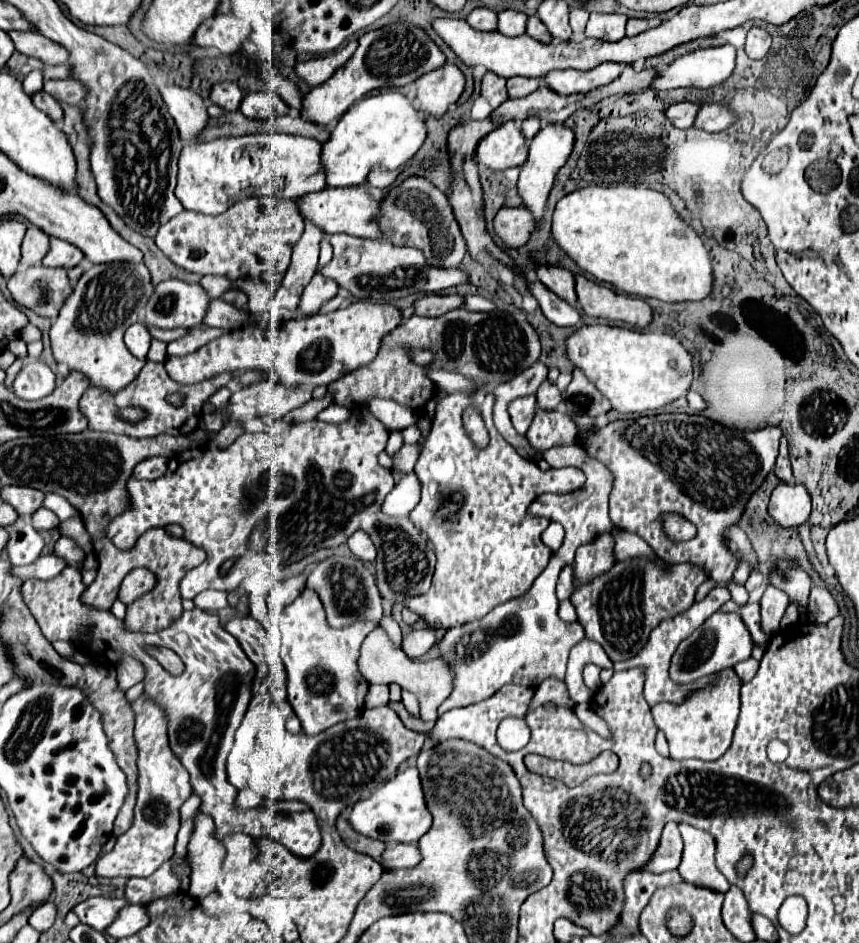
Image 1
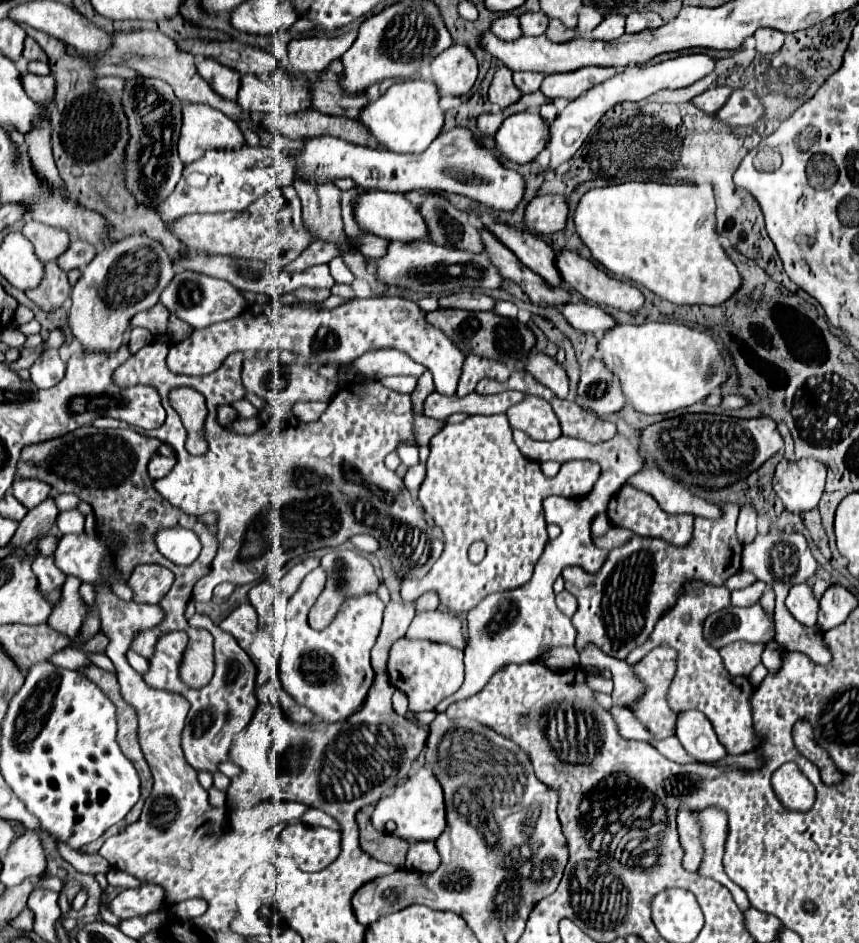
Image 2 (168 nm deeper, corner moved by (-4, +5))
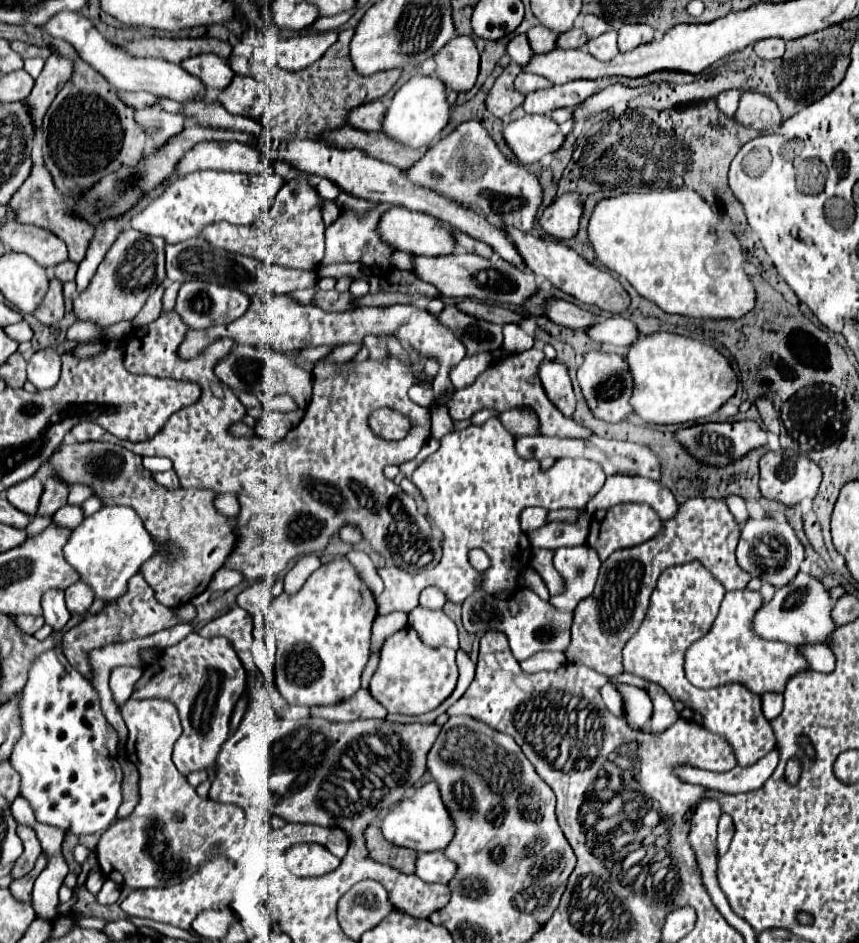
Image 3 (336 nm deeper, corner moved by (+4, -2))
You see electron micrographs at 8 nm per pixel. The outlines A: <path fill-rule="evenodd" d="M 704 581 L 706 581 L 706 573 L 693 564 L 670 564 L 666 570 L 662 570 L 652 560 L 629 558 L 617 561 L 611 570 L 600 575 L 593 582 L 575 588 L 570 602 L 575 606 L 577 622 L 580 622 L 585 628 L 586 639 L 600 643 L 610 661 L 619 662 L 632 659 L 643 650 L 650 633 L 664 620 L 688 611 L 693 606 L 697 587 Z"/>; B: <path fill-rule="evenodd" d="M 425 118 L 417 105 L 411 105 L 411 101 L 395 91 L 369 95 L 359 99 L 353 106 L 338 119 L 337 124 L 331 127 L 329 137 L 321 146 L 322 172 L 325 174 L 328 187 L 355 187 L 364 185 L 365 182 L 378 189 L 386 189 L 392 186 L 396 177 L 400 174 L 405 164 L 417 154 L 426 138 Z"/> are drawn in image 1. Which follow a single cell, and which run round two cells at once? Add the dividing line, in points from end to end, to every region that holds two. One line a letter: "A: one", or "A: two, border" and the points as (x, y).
A: one
B: two, border (402, 168), (387, 170), (382, 167), (374, 167), (368, 174), (367, 181)

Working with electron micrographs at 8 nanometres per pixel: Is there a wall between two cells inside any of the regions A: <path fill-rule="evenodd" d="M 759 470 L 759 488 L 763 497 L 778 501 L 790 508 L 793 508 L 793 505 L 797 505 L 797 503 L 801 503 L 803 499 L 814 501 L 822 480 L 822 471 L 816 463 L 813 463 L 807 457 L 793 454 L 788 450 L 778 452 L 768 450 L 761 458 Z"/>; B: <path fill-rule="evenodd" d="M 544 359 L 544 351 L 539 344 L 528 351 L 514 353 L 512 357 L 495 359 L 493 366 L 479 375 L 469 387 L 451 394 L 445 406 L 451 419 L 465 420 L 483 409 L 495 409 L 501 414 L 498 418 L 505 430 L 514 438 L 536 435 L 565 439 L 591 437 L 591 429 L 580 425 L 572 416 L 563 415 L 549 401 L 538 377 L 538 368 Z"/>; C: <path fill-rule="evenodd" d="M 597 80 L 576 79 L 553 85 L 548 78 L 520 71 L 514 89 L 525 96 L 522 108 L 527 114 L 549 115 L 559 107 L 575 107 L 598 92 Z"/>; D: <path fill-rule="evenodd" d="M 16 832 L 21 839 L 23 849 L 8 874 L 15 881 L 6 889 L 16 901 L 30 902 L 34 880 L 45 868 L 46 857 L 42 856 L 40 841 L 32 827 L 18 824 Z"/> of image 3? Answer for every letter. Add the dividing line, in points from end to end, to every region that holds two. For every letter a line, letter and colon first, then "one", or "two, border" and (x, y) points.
A: one
B: two, border (500, 412), (513, 407), (527, 407), (537, 417), (538, 427), (542, 434)
C: two, border (552, 85), (533, 90), (525, 96)
D: two, border (41, 856), (36, 859), (30, 870), (15, 880)

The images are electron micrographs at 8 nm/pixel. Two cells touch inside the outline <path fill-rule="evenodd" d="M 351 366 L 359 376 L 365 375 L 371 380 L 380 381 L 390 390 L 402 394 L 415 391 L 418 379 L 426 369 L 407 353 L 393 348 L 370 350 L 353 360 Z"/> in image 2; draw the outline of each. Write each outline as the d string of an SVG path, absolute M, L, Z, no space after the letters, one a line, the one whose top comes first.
M393 348L370 350L353 360L351 366L359 376L365 375L376 381L389 376L412 376L419 379L426 369L407 353Z
M389 376L380 381L390 390L395 390L402 394L411 394L415 391L418 379L412 376Z

